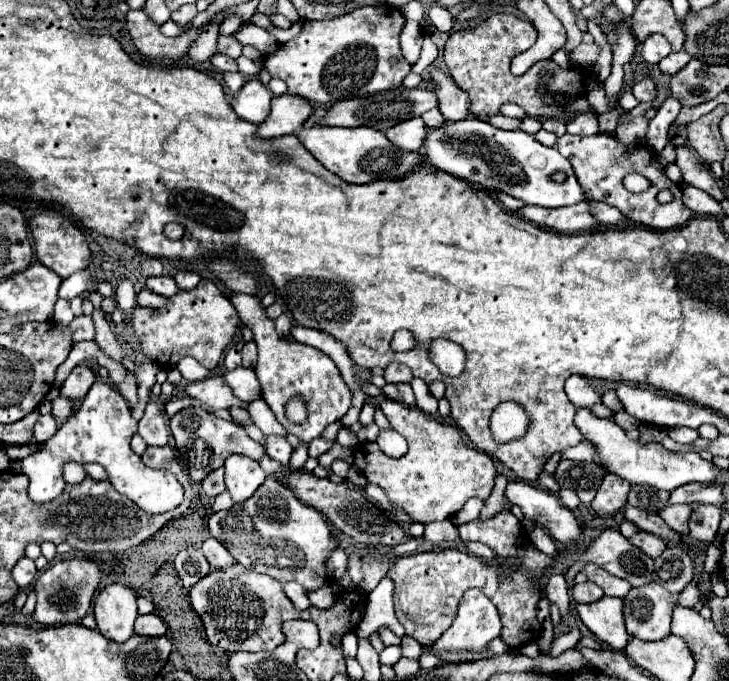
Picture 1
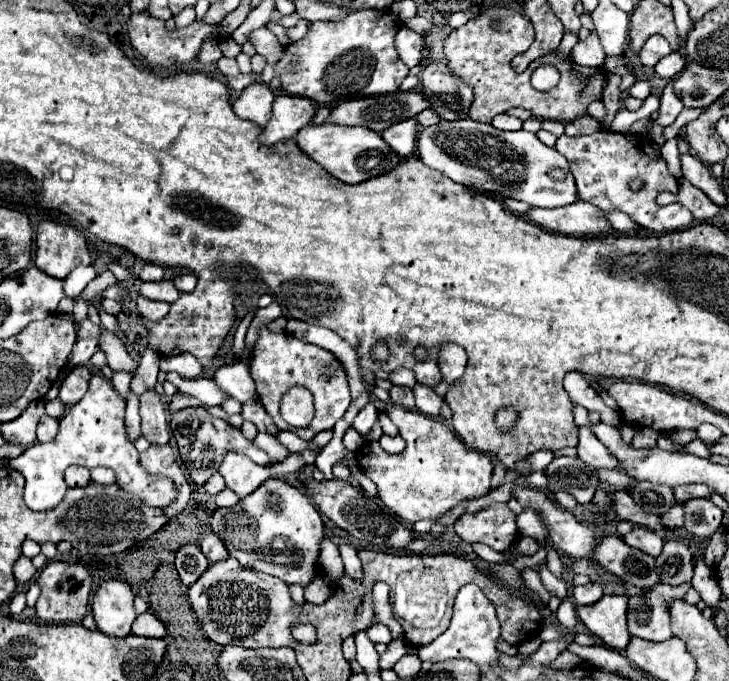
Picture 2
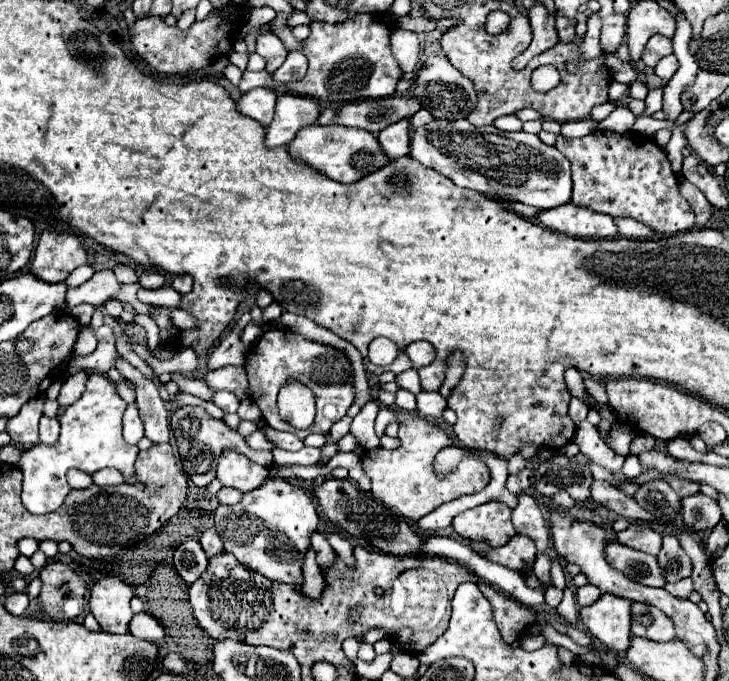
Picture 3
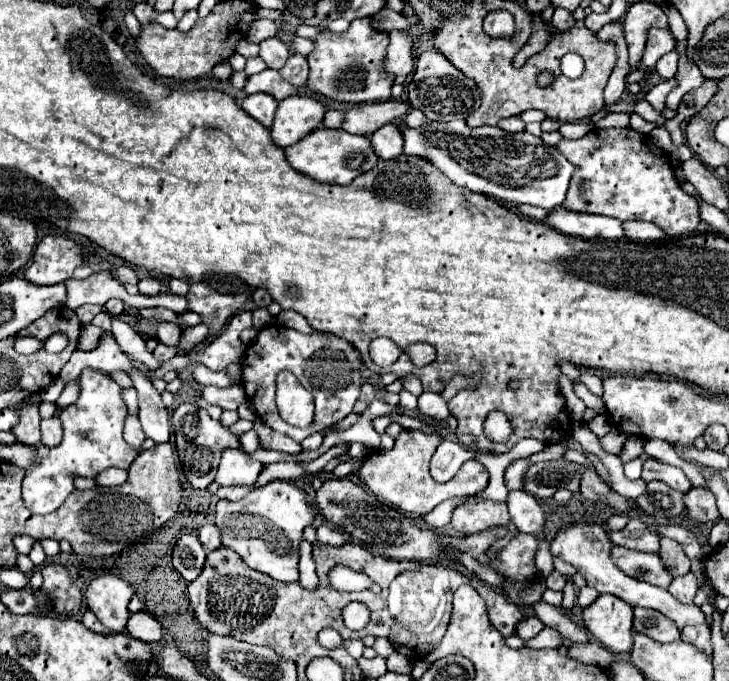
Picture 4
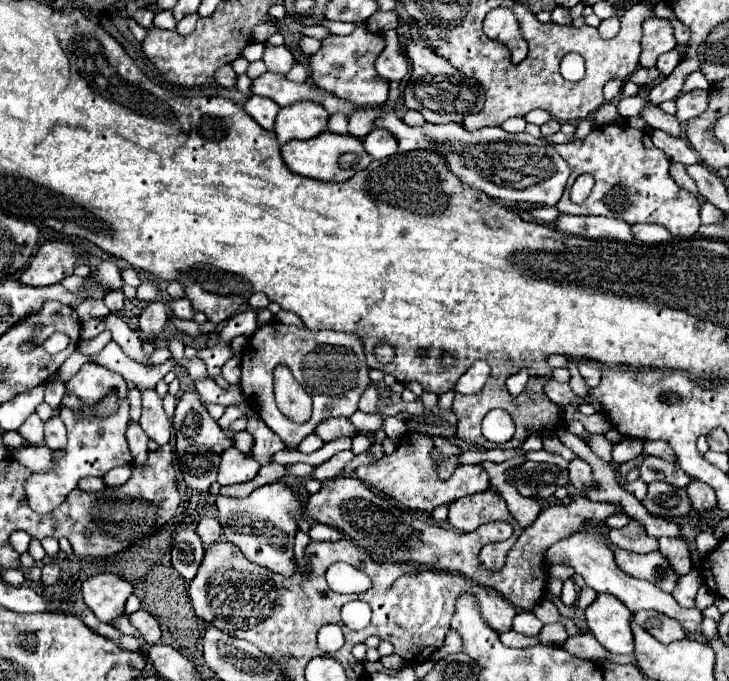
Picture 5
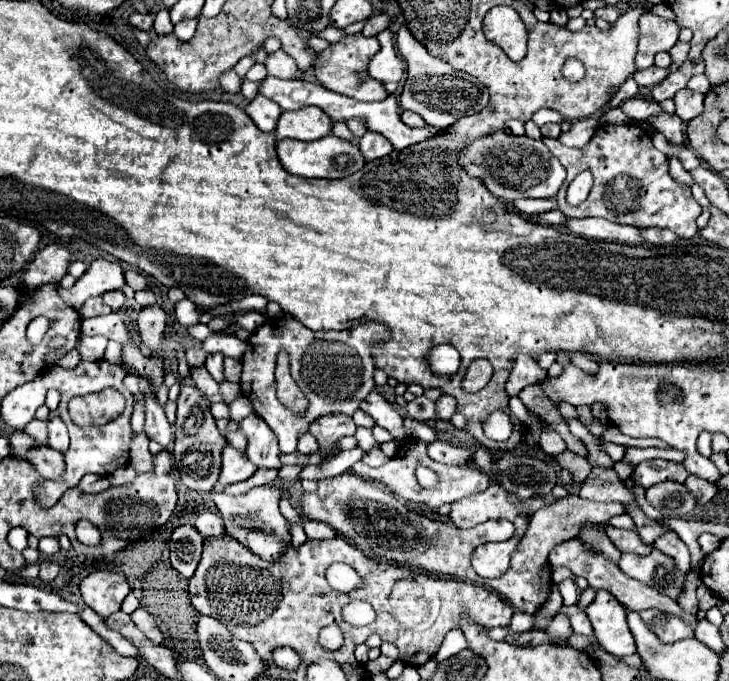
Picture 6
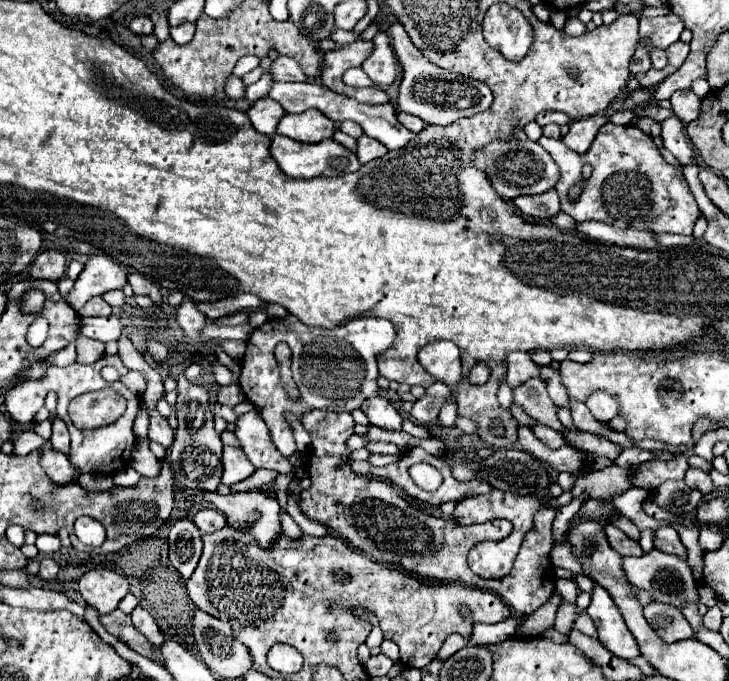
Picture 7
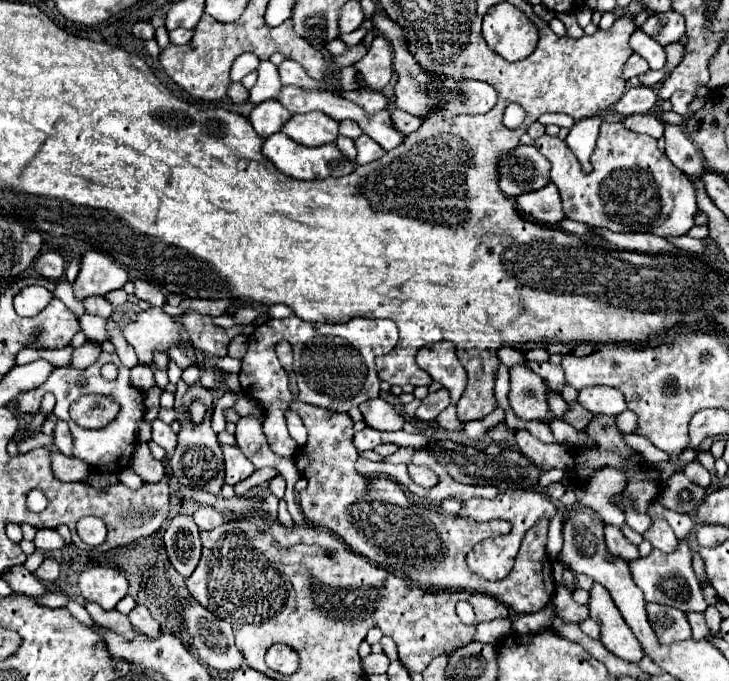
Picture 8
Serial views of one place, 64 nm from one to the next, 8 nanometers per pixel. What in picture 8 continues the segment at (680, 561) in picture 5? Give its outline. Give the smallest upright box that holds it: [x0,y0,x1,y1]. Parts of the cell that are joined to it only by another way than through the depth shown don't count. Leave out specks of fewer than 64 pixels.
[642,518,678,552]

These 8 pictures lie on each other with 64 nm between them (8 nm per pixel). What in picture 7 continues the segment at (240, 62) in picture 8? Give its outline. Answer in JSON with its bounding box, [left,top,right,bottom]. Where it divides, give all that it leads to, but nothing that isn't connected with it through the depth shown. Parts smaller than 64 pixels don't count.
[232,56,260,78]

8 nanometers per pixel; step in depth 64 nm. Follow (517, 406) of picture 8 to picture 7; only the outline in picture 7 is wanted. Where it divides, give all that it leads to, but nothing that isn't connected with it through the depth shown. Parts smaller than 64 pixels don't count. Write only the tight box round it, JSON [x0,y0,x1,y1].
[512,378,562,432]

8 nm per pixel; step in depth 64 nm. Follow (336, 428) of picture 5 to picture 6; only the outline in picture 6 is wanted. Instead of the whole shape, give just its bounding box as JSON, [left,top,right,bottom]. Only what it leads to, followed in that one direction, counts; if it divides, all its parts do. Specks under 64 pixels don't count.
[308,414,356,450]

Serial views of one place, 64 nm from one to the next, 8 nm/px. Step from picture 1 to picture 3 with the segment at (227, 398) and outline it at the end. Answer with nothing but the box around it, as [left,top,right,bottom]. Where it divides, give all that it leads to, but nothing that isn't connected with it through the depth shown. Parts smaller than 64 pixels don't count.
[172,374,212,400]

